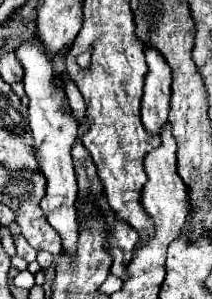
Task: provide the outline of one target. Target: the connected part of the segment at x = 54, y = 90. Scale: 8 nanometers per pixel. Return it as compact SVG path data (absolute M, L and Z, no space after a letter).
M32 35L30 39L26 39L18 45L16 57L24 69L24 87L26 87L28 99L30 99L28 125L30 125L32 139L34 139L36 161L48 181L48 189L46 189L46 195L40 205L42 205L42 211L46 213L48 223L62 237L64 253L74 255L76 241L78 241L78 223L76 223L76 207L74 207L74 201L78 195L78 185L76 185L76 177L74 177L70 147L78 135L78 121L68 105L66 91L56 83L58 77L54 75L54 65L50 61L50 55L40 49L40 41L36 35Z

